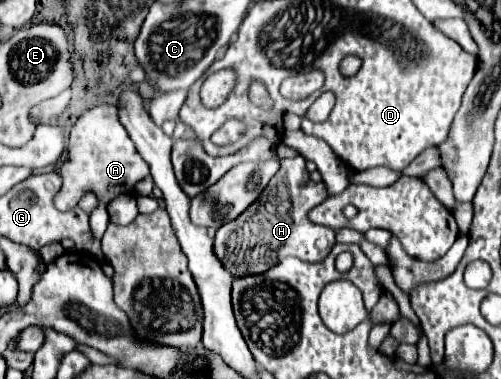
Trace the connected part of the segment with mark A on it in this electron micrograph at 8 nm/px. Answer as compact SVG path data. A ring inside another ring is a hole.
M99 102L79 116L69 134L67 160L59 166L59 172L63 176L63 188L53 198L57 208L75 208L85 190L111 202L119 194L131 194L133 186L149 174L147 162L141 158L119 120L119 108L107 102Z

